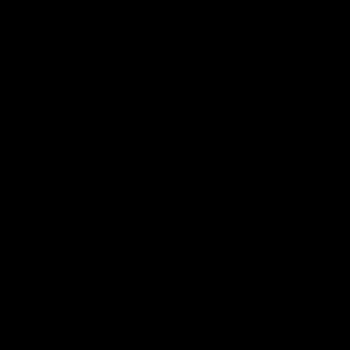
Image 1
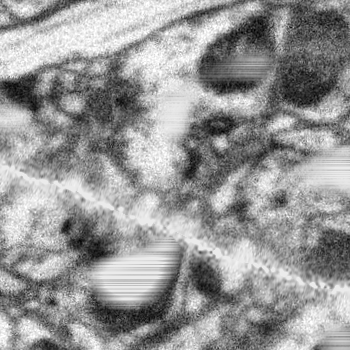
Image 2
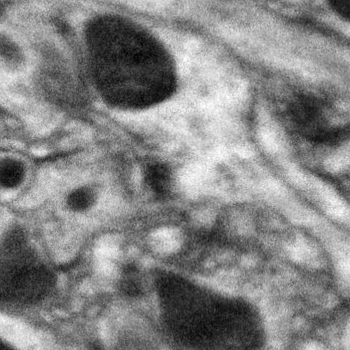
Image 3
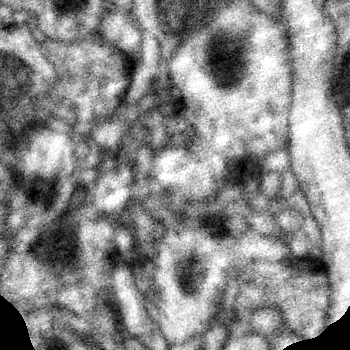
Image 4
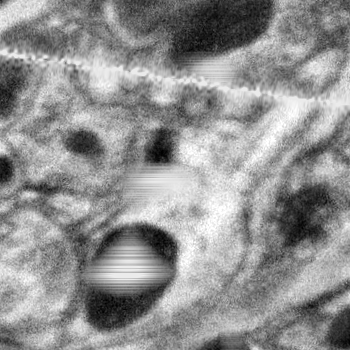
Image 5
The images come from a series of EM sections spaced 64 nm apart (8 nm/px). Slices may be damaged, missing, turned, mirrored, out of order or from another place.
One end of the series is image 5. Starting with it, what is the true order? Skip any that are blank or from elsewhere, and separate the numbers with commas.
5, 3, 2, 4

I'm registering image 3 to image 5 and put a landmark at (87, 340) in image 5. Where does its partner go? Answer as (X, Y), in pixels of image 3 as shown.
(81, 3)

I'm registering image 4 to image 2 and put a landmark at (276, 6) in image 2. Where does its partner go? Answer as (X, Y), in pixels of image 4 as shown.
(252, 0)

